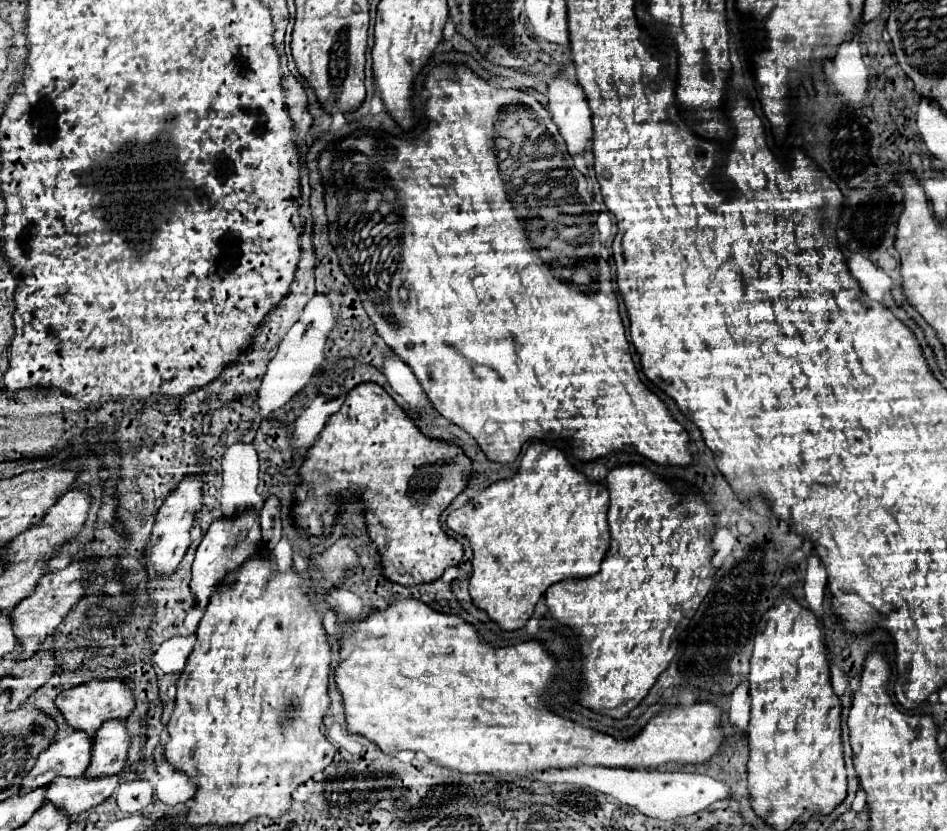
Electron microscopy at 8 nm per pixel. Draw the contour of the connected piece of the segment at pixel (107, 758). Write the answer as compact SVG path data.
M108 720L108 722L104 722L102 728L96 732L96 736L94 736L94 740L92 740L92 760L90 760L90 766L88 766L86 772L84 772L84 778L120 774L120 772L124 770L128 746L130 746L130 736L128 736L128 732L126 732L124 722L122 722L122 720Z

